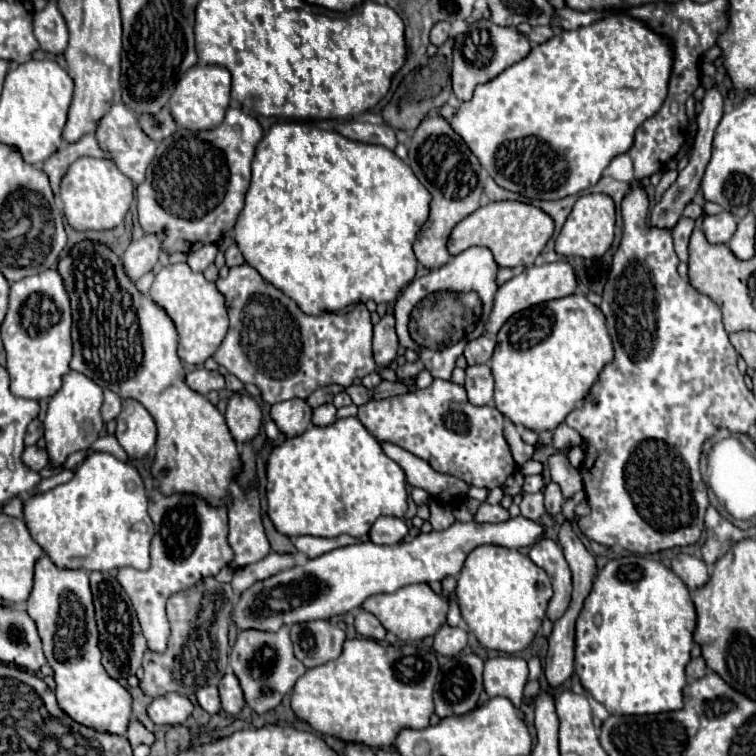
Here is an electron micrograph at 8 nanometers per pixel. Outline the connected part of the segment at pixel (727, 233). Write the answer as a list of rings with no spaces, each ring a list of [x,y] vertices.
[[[726,212],[718,216],[706,216],[702,222],[702,232],[710,244],[726,244],[736,232],[736,220]]]

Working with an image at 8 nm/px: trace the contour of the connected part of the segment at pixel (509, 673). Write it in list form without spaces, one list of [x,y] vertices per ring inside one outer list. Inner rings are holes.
[[[514,656],[488,658],[484,668],[484,692],[490,698],[504,696],[512,700],[516,708],[520,708],[526,678],[528,678],[526,660]]]

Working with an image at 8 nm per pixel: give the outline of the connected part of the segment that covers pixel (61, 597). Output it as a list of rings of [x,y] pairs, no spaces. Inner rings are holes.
[[[44,554],[34,566],[34,588],[26,602],[26,612],[34,618],[44,644],[48,664],[54,668],[58,706],[82,726],[124,736],[132,718],[130,694],[100,664],[98,630],[94,620],[92,592],[86,570],[60,570]]]

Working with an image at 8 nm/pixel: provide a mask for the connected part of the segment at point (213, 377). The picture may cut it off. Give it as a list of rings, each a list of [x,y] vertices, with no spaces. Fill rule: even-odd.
[[[196,368],[196,370],[186,374],[186,384],[198,394],[208,394],[210,390],[222,390],[224,388],[224,378],[218,370]]]

